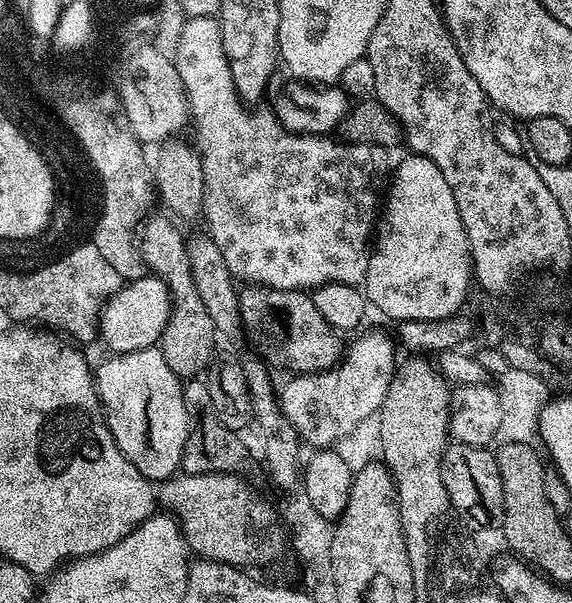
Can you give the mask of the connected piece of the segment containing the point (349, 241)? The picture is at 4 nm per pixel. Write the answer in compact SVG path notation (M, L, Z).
M192 16L184 19L183 29L179 32L179 41L175 44L173 61L177 74L180 75L184 90L187 93L187 104L190 112L190 123L195 124L195 140L197 151L203 158L203 215L207 220L206 231L211 236L217 248L221 250L221 257L232 277L241 281L244 285L263 285L267 288L280 288L283 291L295 289L314 290L323 284L343 283L349 285L362 285L367 273L367 258L369 245L373 240L373 229L377 224L377 209L381 200L375 195L382 193L385 188L379 179L382 178L383 168L387 164L386 155L381 154L381 149L375 144L352 144L342 138L332 138L330 135L322 136L298 136L295 132L285 130L281 122L275 117L270 107L256 107L256 112L243 102L237 90L234 88L233 75L230 73L230 63L226 58L225 47L222 45L222 32L219 29L219 21L215 16Z

